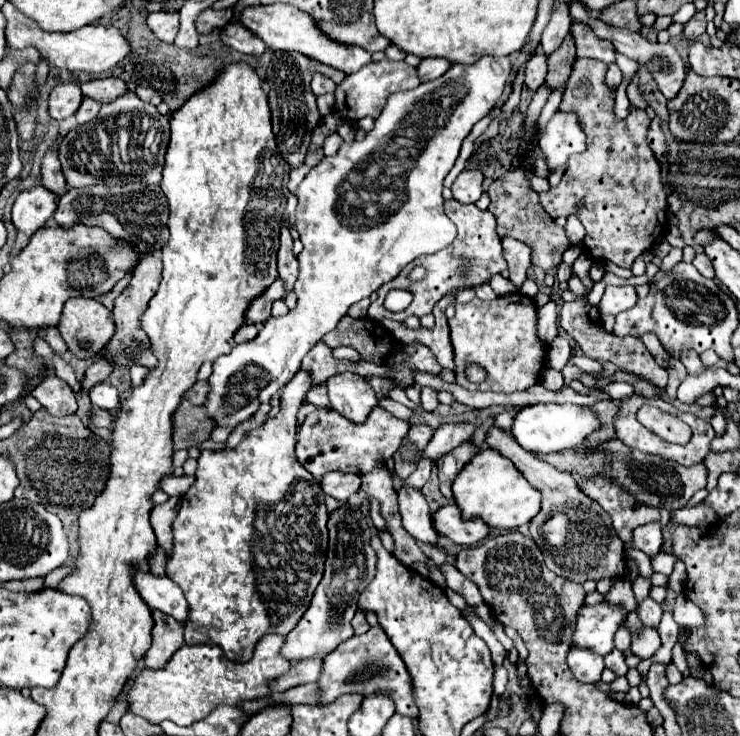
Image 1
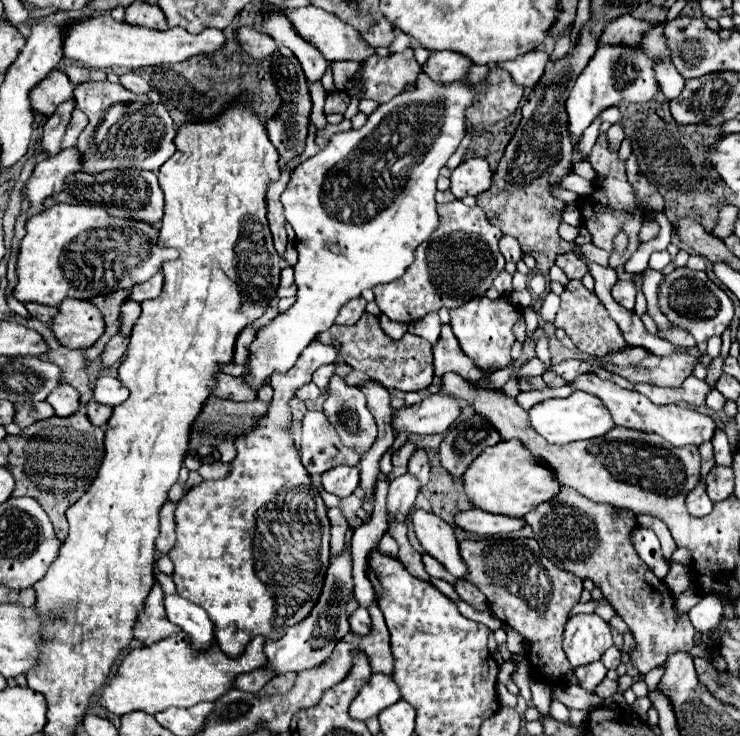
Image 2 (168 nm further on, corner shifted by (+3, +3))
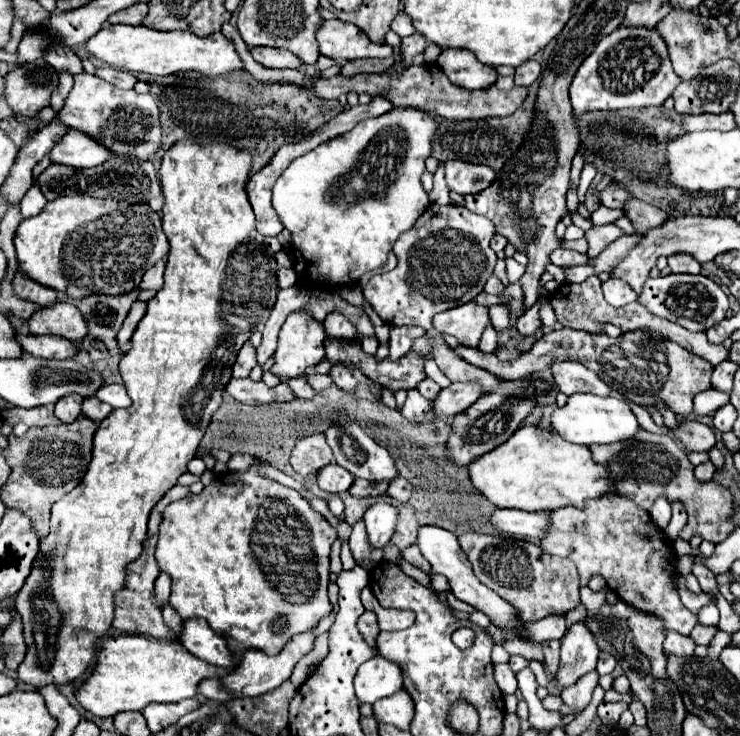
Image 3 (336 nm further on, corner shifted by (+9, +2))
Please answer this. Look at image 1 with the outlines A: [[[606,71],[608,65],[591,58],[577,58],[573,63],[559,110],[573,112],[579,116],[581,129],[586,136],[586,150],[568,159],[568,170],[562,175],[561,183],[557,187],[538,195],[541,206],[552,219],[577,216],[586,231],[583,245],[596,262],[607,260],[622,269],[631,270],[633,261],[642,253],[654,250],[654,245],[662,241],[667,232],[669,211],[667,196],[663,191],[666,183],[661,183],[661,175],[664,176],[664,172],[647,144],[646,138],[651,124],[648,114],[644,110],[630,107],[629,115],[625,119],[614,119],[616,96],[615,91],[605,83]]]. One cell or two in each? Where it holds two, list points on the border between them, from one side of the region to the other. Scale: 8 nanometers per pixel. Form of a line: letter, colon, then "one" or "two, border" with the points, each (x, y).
A: one

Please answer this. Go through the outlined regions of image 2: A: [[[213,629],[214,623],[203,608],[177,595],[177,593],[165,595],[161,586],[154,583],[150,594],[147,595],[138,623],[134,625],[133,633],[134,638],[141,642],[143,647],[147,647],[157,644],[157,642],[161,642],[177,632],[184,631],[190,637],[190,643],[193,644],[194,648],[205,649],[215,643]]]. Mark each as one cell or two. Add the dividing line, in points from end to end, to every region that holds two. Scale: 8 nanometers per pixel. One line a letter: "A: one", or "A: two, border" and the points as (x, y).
A: two, border (164, 594), (162, 604), (166, 616), (181, 630)

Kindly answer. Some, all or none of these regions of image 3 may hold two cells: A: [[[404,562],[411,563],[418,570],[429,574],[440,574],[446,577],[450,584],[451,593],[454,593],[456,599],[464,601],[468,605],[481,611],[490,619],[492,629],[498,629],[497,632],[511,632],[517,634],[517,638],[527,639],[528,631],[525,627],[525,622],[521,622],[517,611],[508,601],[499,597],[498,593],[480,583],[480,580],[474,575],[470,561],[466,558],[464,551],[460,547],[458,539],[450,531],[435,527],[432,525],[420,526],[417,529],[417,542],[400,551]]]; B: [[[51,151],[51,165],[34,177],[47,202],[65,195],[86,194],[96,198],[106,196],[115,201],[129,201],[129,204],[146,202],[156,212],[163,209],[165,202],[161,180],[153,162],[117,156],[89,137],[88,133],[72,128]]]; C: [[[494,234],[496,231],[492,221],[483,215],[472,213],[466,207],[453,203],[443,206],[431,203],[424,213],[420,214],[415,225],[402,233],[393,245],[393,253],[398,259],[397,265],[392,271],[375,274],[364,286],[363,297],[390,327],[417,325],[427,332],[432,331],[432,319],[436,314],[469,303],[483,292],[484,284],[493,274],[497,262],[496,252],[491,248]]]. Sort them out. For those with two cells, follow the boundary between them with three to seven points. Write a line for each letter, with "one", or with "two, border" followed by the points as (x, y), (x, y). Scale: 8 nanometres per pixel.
A: two, border (415, 543), (430, 565), (431, 571)
B: two, border (113, 156), (100, 164), (88, 167), (76, 167), (57, 161), (52, 162)
C: one

